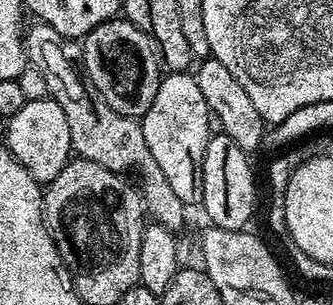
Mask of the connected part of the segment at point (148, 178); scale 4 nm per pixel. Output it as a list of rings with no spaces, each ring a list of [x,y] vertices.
[[[34,22],[31,28],[29,25],[25,29],[24,43],[26,55],[31,61],[42,60],[42,72],[46,75],[46,88],[50,91],[47,93],[58,103],[60,110],[64,110],[64,118],[68,118],[71,149],[81,159],[100,162],[100,166],[113,172],[119,174],[138,172],[139,178],[142,179],[140,195],[149,219],[155,224],[164,226],[169,232],[181,233],[181,228],[186,224],[187,205],[182,204],[180,198],[176,198],[176,193],[172,191],[172,185],[168,183],[168,178],[164,178],[160,166],[156,166],[156,158],[152,158],[152,150],[148,150],[148,142],[144,142],[144,130],[141,123],[135,117],[125,116],[112,110],[112,106],[108,106],[108,102],[104,102],[100,90],[96,90],[96,86],[92,86],[92,78],[88,78],[88,66],[84,66],[81,43],[77,39],[60,34],[51,24],[41,22]]]

